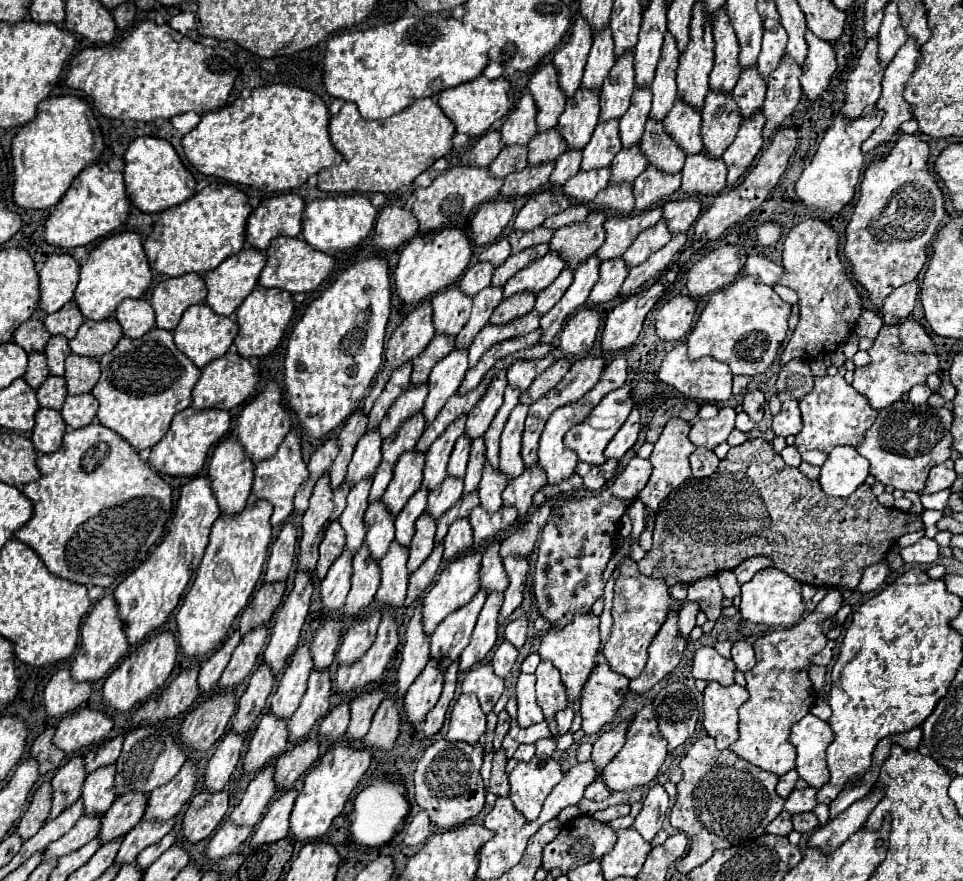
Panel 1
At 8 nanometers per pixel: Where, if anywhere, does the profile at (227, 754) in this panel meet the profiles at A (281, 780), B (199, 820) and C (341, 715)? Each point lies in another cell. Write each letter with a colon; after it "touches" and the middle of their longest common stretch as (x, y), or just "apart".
A: apart
B: touches (211, 792)
C: apart

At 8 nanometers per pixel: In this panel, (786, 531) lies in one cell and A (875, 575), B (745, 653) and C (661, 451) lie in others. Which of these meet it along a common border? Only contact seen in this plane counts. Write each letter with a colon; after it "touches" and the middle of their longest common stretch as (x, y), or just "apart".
A: touches (865, 568)
B: apart
C: touches (673, 490)

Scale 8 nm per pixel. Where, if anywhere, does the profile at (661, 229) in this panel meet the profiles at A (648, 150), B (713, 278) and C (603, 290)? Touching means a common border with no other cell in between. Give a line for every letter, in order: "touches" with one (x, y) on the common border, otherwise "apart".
A: apart
B: apart
C: touches (625, 263)

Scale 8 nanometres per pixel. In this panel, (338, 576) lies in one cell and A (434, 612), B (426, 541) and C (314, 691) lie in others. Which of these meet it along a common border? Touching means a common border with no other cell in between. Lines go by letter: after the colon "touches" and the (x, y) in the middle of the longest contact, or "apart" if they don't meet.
A: apart
B: apart
C: apart

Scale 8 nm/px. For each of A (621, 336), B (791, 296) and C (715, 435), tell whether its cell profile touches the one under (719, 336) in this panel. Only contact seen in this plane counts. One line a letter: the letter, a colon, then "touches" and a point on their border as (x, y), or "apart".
A: apart
B: touches (780, 296)
C: apart

